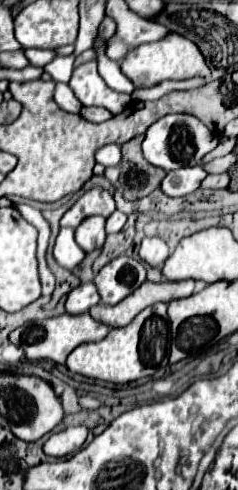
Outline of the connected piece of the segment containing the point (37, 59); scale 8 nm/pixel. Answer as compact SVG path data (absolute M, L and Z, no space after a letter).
M26 49L25 56L30 61L31 65L44 67L49 63L49 60L55 58L55 50L45 50L45 49Z

